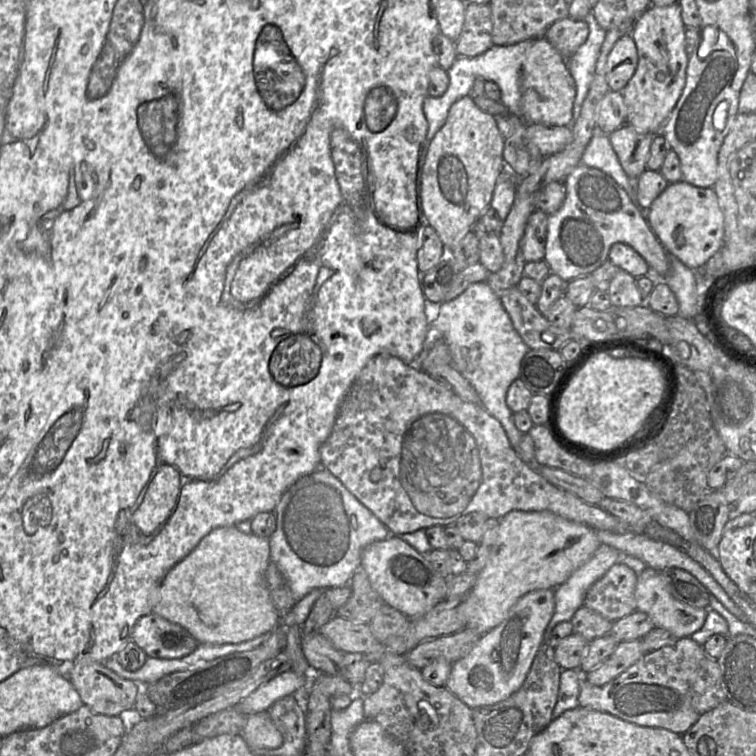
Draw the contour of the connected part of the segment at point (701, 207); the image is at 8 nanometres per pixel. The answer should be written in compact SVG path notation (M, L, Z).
M684 181L669 183L645 210L645 217L667 253L694 271L701 271L723 246L724 216L713 188L699 188Z

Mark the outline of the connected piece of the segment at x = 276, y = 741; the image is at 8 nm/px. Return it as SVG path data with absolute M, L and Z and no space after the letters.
M268 710L248 716L240 734L250 748L278 748L283 743Z

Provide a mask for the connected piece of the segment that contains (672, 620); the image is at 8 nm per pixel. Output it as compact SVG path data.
M648 566L637 575L635 601L636 610L646 613L654 627L669 631L677 639L690 637L698 631L703 626L708 611L708 609L693 607L674 598L668 591L668 585L662 571Z

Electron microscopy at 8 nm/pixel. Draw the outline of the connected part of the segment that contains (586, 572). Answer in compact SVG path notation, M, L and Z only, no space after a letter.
M601 543L589 560L554 589L555 609L545 628L542 644L548 644L550 634L557 624L570 621L583 606L588 588L616 563L618 554L619 551L614 547Z

